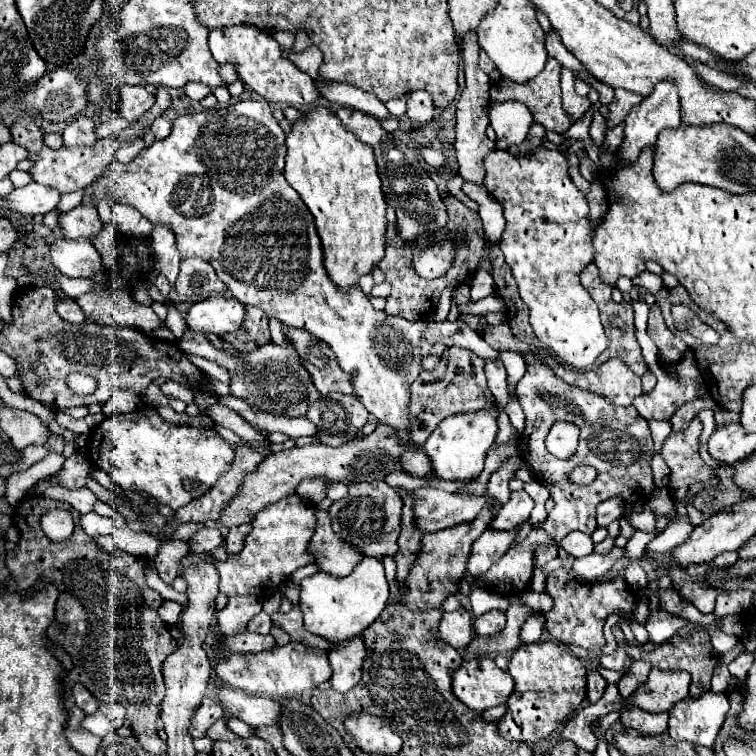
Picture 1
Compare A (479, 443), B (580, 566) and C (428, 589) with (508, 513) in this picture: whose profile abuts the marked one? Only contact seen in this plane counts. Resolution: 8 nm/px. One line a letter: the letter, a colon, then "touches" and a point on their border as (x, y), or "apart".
A: apart
B: apart
C: touches (492, 518)

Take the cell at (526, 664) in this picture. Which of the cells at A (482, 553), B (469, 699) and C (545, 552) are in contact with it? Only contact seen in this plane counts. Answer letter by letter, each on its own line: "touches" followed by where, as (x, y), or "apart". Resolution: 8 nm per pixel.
A: apart
B: touches (513, 685)
C: apart

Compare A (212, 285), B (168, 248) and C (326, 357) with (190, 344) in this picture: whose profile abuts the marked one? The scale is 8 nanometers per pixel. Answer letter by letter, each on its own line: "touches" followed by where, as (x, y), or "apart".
A: apart
B: apart
C: touches (305, 368)

